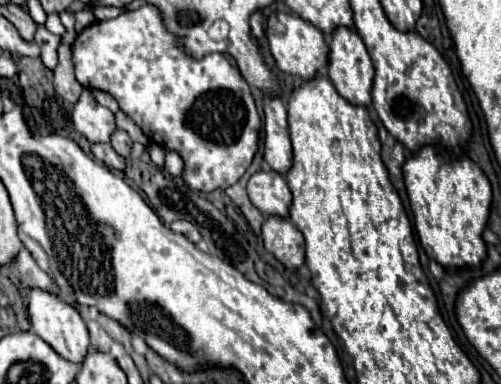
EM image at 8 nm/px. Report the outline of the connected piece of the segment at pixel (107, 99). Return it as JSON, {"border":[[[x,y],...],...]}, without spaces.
{"border":[[[90,90],[90,92],[92,92],[92,96],[96,98],[96,102],[100,102],[102,106],[110,108],[112,112],[118,112],[118,110],[120,110],[120,106],[118,106],[118,102],[116,102],[116,98],[114,98],[112,94],[102,92],[102,90]]]}

